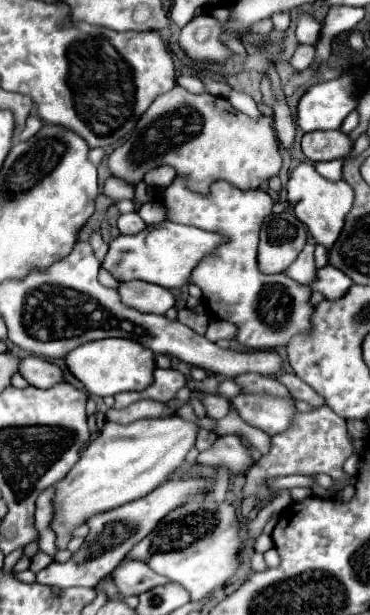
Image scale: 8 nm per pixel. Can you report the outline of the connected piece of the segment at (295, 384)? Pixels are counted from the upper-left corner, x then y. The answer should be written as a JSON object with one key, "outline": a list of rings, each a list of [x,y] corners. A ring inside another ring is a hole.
{"outline":[[[285,374],[285,376],[279,376],[277,380],[283,382],[283,384],[289,388],[289,392],[291,392],[291,396],[293,396],[295,400],[305,400],[305,402],[309,402],[309,404],[315,406],[315,408],[327,404],[321,394],[317,394],[309,384],[305,384],[305,382],[303,382],[301,378],[297,378],[295,374]]]}

